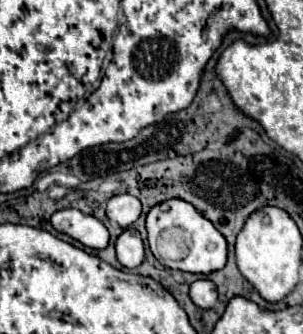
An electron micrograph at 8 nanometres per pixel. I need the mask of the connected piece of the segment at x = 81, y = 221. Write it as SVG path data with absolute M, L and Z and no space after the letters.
M79 209L55 211L51 215L51 225L55 227L55 231L65 233L93 249L103 249L109 243L109 233L105 225L93 215L81 213Z

